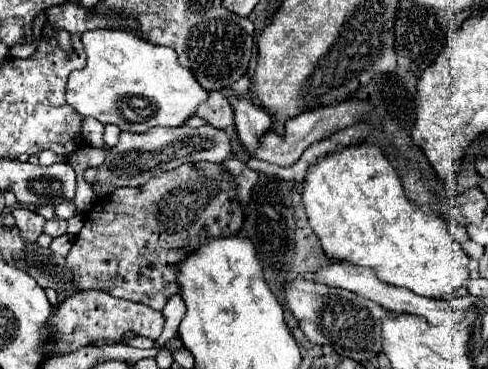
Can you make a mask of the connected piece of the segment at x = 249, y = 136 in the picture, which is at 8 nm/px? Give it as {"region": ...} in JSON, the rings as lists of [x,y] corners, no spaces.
{"region":[[[232,89],[226,93],[226,97],[234,109],[238,137],[240,137],[242,145],[252,153],[254,147],[258,147],[258,137],[262,137],[270,129],[272,121],[260,105],[252,103],[246,97],[238,97]]]}

